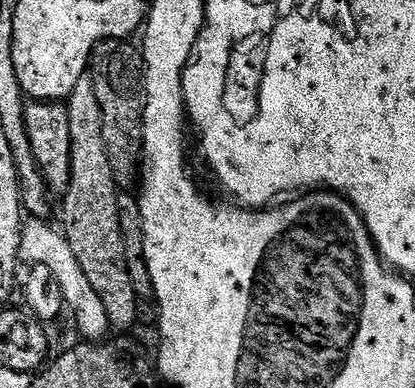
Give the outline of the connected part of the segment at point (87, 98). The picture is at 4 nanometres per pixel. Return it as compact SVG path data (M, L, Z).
M86 76L75 85L74 92L67 99L67 118L71 124L71 180L65 190L65 226L63 233L71 244L71 252L75 252L75 260L87 272L87 280L91 280L91 288L103 300L103 309L107 312L107 320L114 331L129 332L137 321L137 293L131 284L131 272L127 272L127 256L123 248L123 232L119 220L118 188L115 176L111 172L111 160L107 160L107 144L103 144L103 108L99 108L99 100L95 96L95 84L92 77Z

